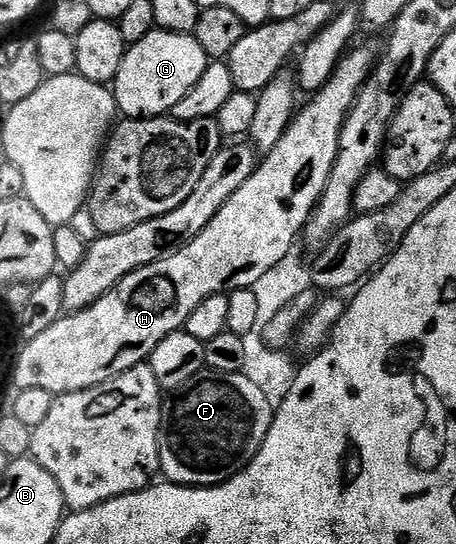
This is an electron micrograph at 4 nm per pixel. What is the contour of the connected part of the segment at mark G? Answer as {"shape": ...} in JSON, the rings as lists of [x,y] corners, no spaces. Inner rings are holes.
{"shape":[[[156,30],[130,45],[113,81],[115,107],[127,118],[163,118],[205,74],[209,57],[194,35]]]}

